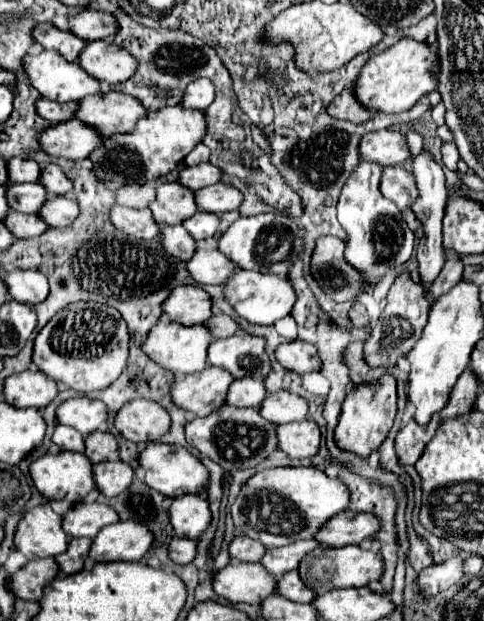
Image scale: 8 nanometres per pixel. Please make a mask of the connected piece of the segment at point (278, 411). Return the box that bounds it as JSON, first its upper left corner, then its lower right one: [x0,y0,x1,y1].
[260,391,308,425]

